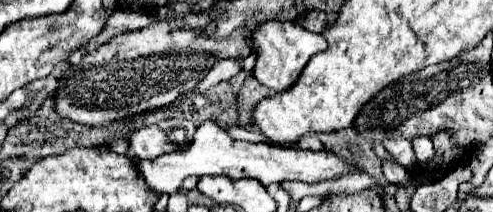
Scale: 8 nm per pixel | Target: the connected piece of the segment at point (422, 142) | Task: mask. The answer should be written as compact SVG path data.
M417 136L413 139L413 149L415 149L415 155L417 155L417 163L421 161L429 161L433 159L433 143L427 136Z

